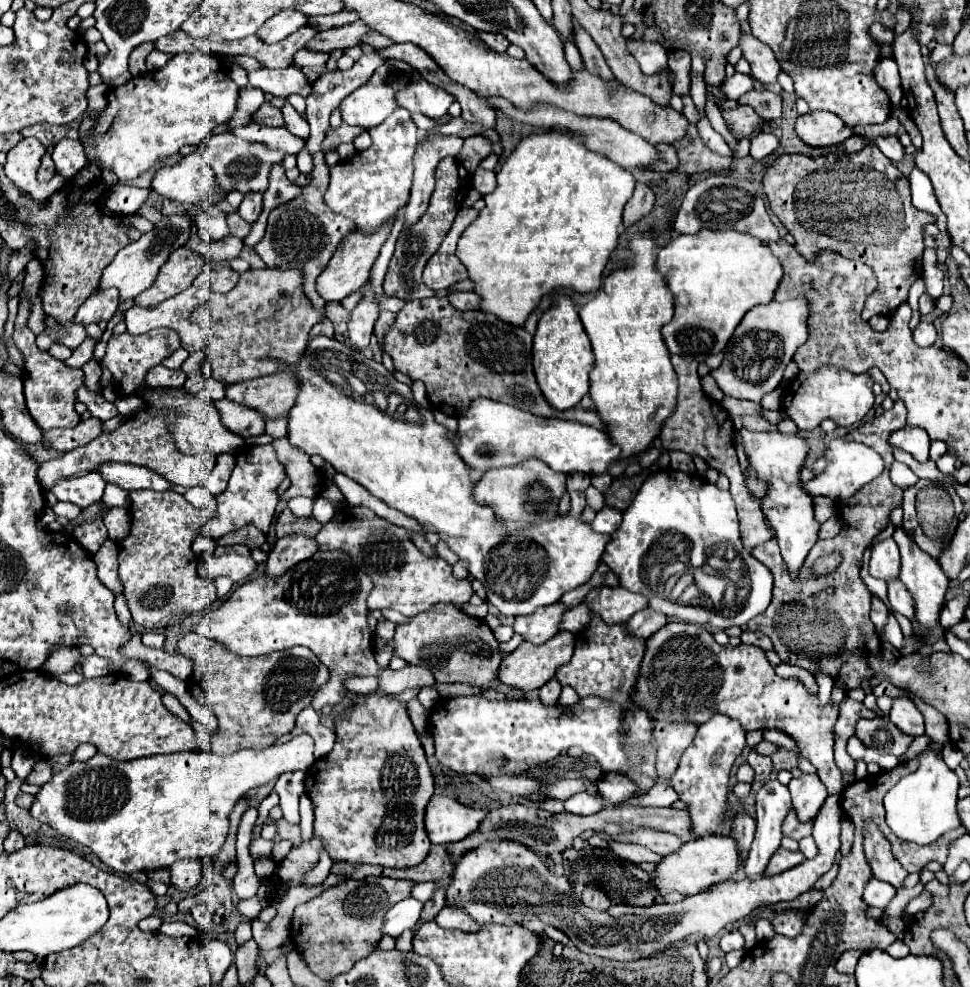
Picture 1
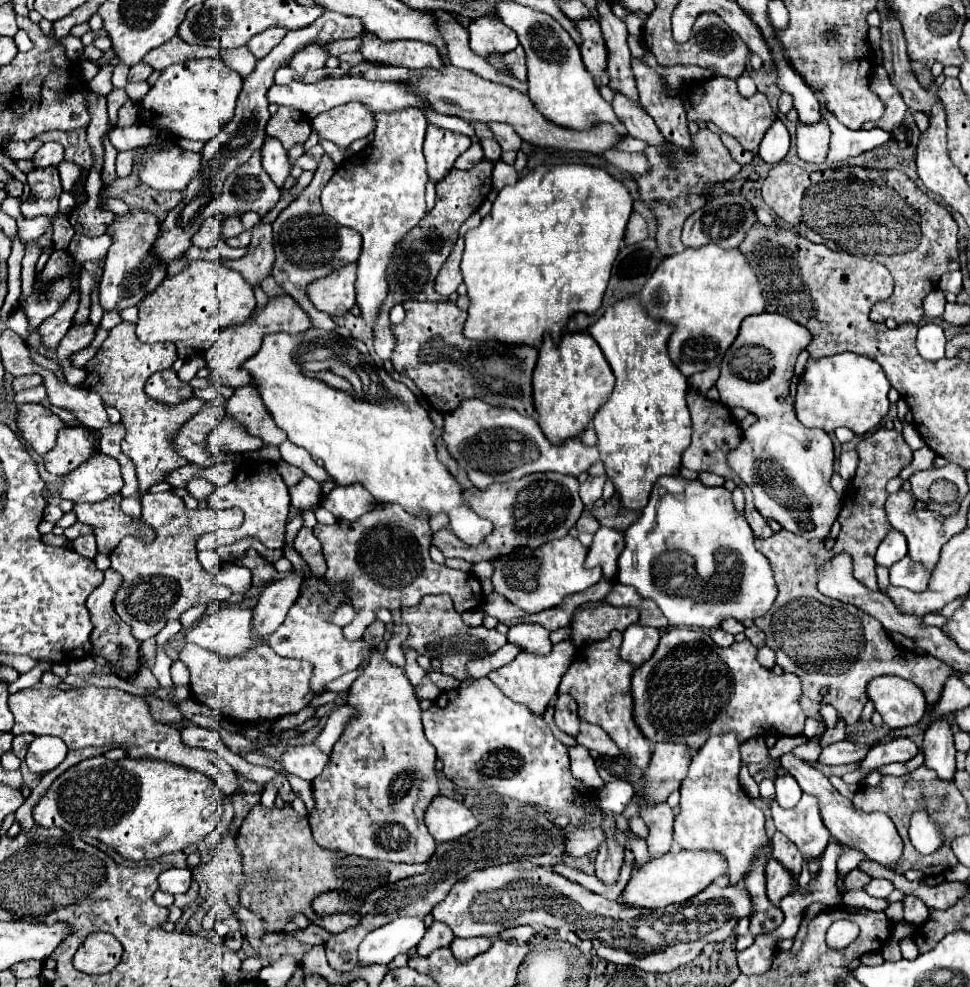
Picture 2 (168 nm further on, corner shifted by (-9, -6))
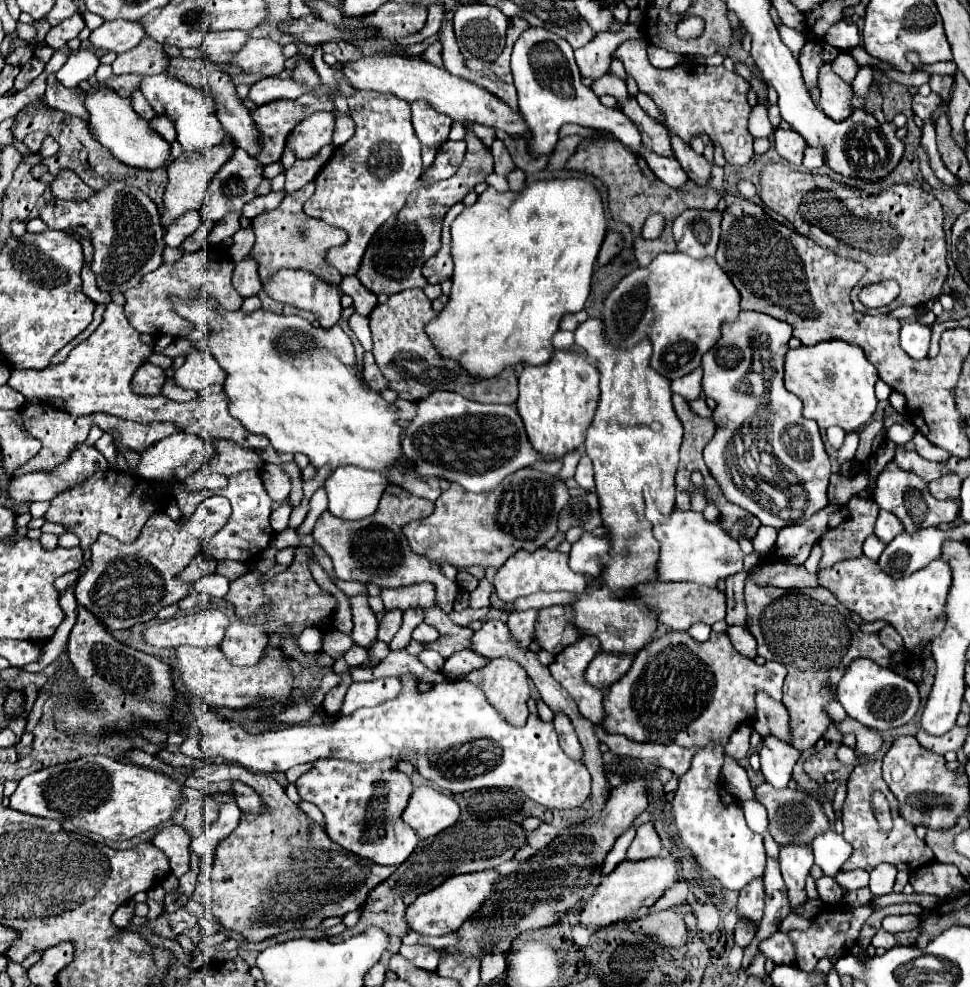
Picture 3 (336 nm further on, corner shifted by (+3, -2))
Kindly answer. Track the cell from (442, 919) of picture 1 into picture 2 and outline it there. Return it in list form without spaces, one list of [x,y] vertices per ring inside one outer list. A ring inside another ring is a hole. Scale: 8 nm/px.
[[[454,937],[450,949],[456,955],[456,959],[470,959],[478,953],[484,953],[490,945],[492,945],[490,937],[468,937],[468,939]]]

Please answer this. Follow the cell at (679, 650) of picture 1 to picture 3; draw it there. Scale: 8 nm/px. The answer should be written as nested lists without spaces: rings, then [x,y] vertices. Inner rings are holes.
[[[672,631],[672,633],[666,633],[662,635],[660,639],[654,639],[650,641],[634,659],[630,671],[618,681],[614,683],[606,695],[604,695],[604,731],[608,733],[620,733],[620,735],[626,735],[628,739],[632,741],[650,741],[650,743],[676,743],[676,745],[682,745],[682,747],[704,747],[704,743],[708,743],[708,739],[712,739],[712,743],[720,743],[722,747],[728,743],[732,731],[742,723],[742,721],[748,721],[748,719],[754,719],[754,711],[756,711],[756,705],[754,705],[754,695],[758,691],[766,691],[770,697],[774,697],[776,701],[782,699],[782,683],[784,683],[784,677],[786,677],[786,667],[782,663],[776,663],[776,661],[766,661],[764,665],[756,665],[752,659],[740,655],[726,633],[710,633],[710,639],[704,641],[704,643],[698,643],[694,641],[688,633],[684,631]]]

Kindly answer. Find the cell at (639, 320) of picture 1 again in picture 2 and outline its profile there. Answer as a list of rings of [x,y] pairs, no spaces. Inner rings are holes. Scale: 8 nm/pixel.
[[[638,295],[616,301],[606,313],[588,327],[608,359],[616,385],[612,395],[594,415],[598,447],[624,507],[644,509],[652,485],[662,475],[676,475],[680,457],[690,445],[690,413],[686,407],[688,383],[668,355],[668,339],[674,325],[650,319]]]

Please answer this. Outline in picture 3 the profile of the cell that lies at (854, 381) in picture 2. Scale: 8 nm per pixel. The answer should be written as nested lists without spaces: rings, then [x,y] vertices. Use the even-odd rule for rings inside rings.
[[[830,339],[828,343],[816,343],[812,347],[800,345],[796,349],[788,349],[784,369],[788,391],[800,397],[804,403],[804,417],[814,419],[820,429],[838,425],[846,433],[858,431],[876,411],[878,399],[874,395],[874,383],[878,379],[878,371],[866,359],[864,351],[852,343],[848,345],[840,339]]]

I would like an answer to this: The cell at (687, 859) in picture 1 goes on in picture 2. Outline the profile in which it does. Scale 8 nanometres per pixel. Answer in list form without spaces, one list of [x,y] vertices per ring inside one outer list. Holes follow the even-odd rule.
[[[680,851],[666,853],[642,865],[628,881],[622,899],[630,907],[666,907],[672,903],[686,903],[700,891],[704,891],[714,879],[726,875],[728,865],[716,851]]]

